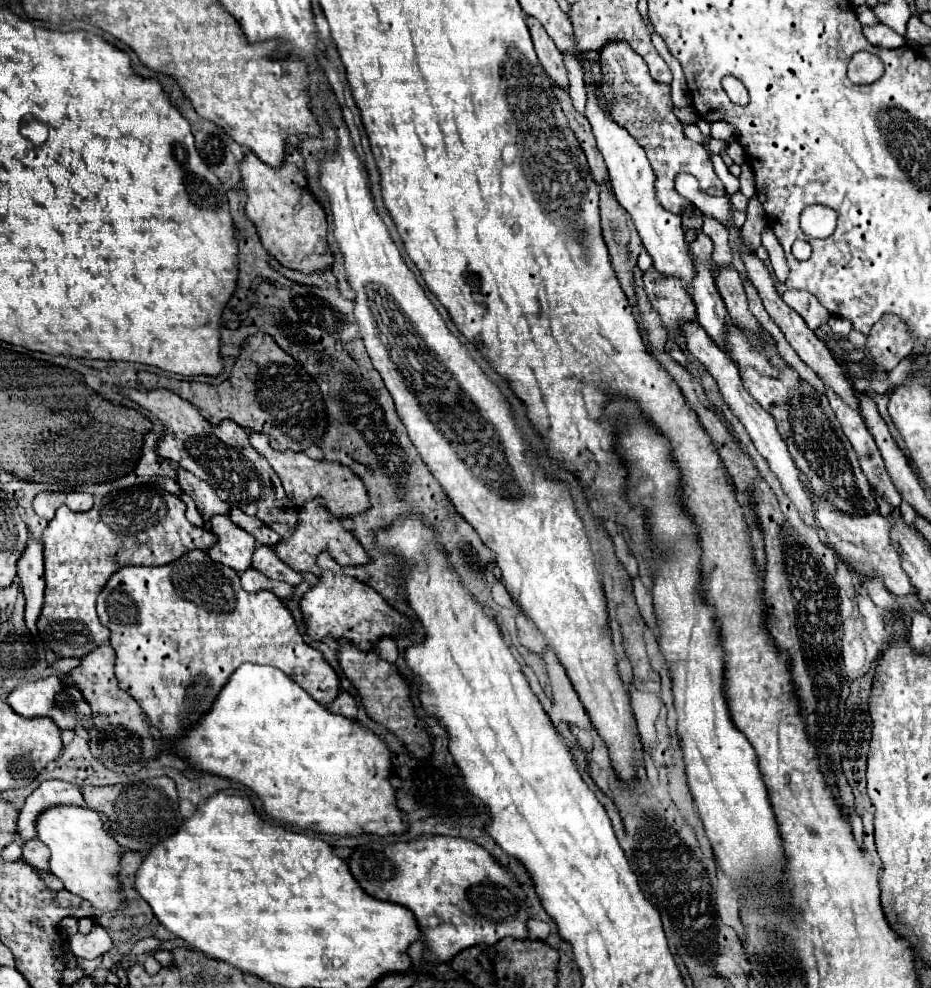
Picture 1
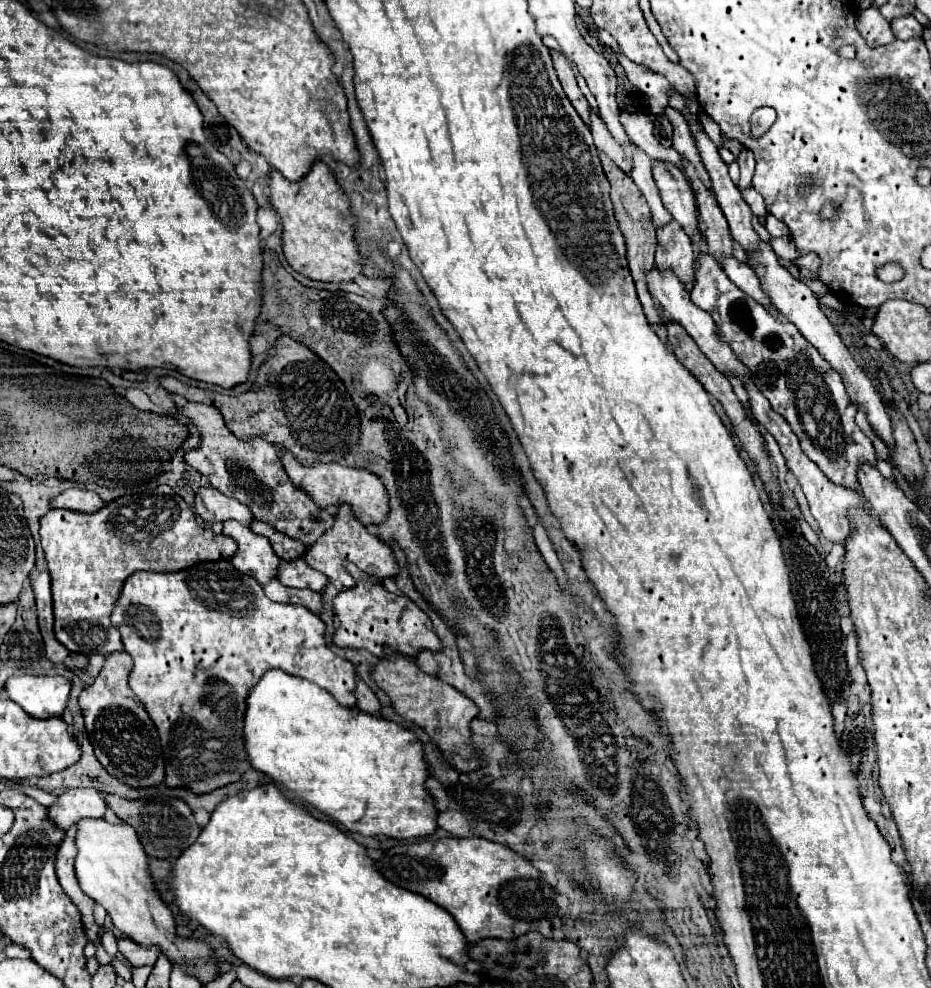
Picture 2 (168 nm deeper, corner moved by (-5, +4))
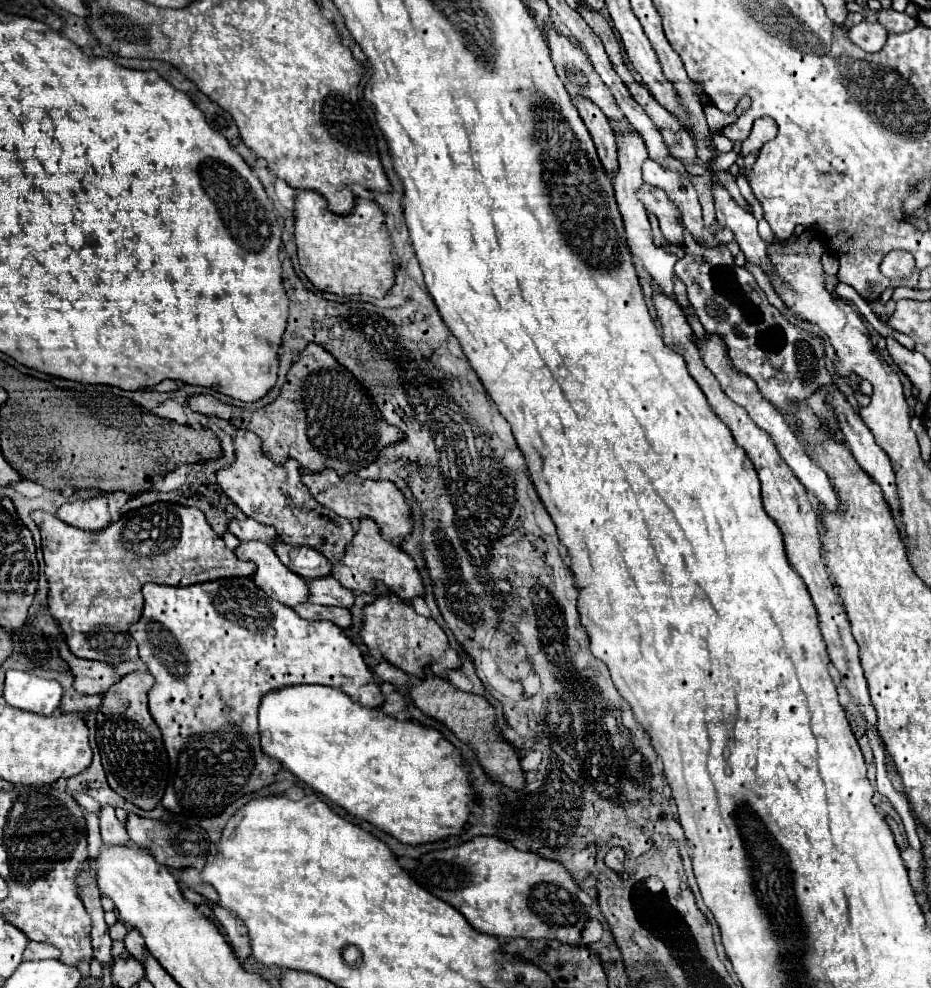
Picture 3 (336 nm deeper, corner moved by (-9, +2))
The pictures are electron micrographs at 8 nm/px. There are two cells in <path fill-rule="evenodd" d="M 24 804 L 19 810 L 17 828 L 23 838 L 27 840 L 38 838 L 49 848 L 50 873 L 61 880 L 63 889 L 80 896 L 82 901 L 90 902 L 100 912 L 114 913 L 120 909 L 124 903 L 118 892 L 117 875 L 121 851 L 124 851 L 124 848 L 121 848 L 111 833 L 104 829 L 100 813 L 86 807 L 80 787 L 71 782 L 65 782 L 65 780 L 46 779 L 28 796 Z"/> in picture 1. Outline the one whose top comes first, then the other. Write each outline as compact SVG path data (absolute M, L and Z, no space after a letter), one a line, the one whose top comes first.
M46 779L37 786L19 810L17 828L23 838L35 839L35 819L40 812L56 805L86 807L80 787L65 780Z
M74 805L49 806L41 811L35 819L36 838L41 840L51 853L49 856L49 870L54 874L63 885L63 889L68 890L76 896L80 896L82 901L88 901L100 912L114 913L124 905L119 895L119 883L117 875L119 873L119 862L121 848L111 833L103 827L100 813L95 812L89 807Z

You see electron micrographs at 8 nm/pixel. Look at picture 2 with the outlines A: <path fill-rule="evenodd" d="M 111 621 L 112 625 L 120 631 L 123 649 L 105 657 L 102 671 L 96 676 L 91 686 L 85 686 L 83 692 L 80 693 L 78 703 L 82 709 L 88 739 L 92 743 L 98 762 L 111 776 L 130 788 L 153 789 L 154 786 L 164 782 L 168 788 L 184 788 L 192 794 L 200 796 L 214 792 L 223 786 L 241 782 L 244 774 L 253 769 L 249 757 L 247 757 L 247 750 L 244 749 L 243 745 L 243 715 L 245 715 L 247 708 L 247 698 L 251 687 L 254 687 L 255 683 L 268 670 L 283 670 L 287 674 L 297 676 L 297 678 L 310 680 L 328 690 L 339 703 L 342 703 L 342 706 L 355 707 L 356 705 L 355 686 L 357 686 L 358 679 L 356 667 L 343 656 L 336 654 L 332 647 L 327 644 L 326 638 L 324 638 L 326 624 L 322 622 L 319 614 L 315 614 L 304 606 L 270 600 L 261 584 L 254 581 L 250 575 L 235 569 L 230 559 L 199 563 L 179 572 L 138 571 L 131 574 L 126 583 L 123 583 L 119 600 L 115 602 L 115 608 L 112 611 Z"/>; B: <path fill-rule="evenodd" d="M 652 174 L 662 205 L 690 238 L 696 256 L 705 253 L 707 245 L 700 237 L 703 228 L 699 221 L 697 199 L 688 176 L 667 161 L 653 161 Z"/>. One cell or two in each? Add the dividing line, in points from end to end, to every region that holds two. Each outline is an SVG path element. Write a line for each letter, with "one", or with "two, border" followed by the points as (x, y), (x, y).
A: two, border (123, 648), (133, 664), (128, 677), (129, 687), (157, 730), (164, 759), (163, 781)
B: one

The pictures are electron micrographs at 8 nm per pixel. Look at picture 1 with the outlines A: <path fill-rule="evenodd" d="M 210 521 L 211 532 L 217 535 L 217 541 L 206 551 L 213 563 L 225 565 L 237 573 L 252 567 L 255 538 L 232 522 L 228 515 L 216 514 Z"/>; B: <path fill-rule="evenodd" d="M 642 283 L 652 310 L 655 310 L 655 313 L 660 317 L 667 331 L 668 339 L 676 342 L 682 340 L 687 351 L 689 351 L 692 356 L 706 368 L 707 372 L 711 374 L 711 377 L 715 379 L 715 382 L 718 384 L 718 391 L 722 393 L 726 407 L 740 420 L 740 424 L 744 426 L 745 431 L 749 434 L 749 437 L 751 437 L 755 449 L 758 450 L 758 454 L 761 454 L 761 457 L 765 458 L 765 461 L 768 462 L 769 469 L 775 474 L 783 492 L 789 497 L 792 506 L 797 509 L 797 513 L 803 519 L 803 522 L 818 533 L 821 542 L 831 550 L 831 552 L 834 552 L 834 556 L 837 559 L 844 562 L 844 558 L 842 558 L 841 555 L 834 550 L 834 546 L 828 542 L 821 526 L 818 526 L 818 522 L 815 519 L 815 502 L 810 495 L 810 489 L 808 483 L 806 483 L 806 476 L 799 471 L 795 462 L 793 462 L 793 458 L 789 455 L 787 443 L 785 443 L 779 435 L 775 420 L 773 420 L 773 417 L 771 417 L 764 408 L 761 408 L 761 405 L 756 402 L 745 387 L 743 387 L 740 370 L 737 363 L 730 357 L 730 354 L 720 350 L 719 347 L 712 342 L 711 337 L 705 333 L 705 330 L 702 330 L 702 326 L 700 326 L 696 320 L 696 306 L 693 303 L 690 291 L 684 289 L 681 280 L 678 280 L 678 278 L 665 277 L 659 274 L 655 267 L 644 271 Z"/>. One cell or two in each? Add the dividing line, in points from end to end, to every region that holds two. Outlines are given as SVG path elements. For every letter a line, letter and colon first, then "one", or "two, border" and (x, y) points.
A: one
B: two, border (695, 320), (683, 321), (680, 324), (683, 333), (682, 340)

